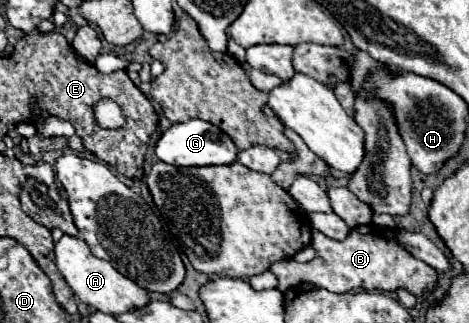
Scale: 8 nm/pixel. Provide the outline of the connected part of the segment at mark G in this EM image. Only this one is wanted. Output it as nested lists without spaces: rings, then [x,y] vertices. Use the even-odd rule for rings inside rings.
[[[190,119],[186,123],[170,125],[160,135],[154,153],[164,163],[170,163],[176,167],[192,167],[192,165],[228,165],[228,163],[234,163],[238,149],[234,147],[232,139],[224,131],[214,127],[212,123],[202,121],[202,119]]]

